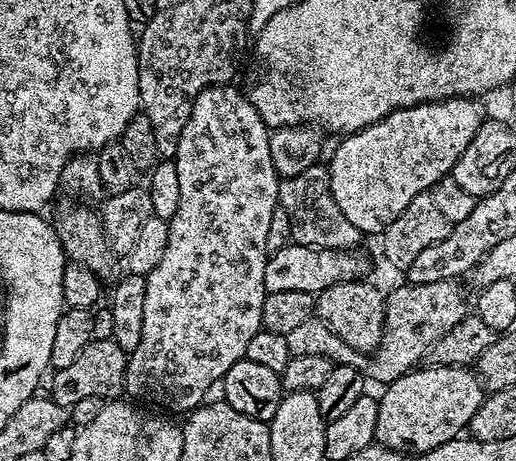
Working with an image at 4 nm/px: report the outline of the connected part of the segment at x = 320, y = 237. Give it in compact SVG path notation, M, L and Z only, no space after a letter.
M316 164L294 178L281 182L279 204L291 219L291 239L298 246L314 246L320 250L352 251L353 245L363 238L359 228L343 216L335 196L329 191L329 172L324 165Z

